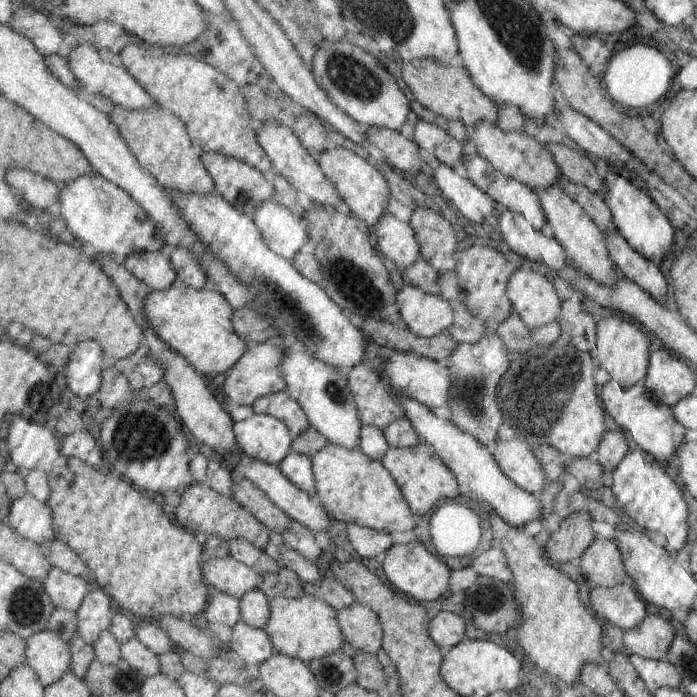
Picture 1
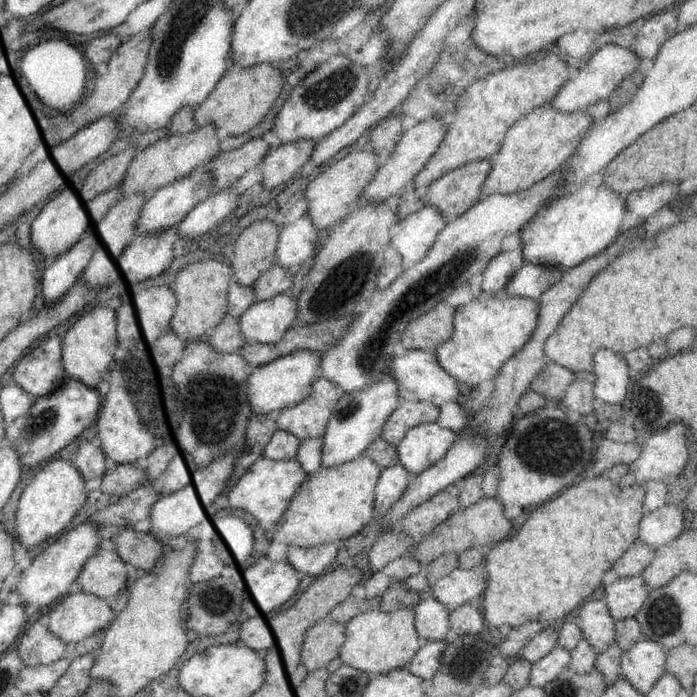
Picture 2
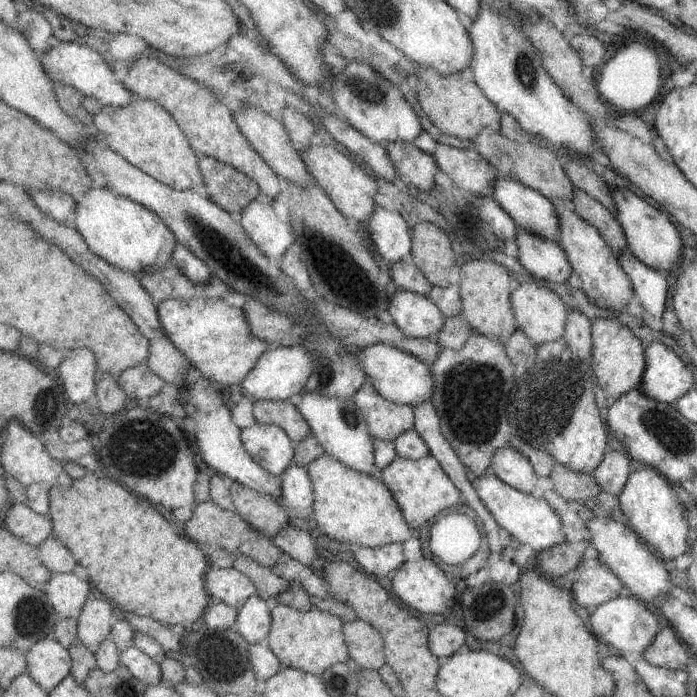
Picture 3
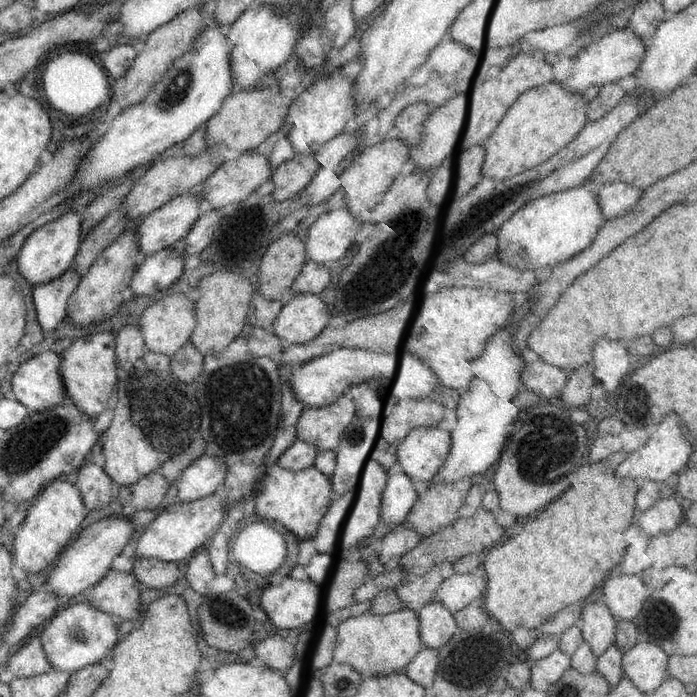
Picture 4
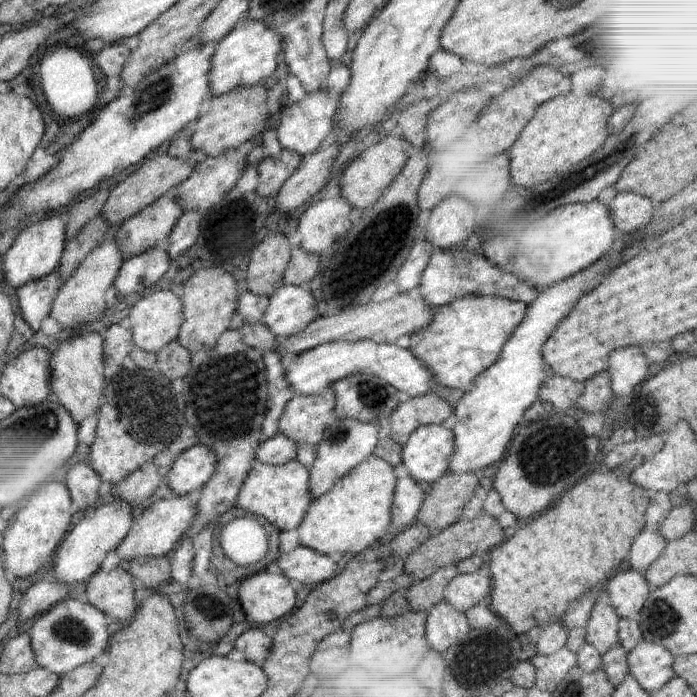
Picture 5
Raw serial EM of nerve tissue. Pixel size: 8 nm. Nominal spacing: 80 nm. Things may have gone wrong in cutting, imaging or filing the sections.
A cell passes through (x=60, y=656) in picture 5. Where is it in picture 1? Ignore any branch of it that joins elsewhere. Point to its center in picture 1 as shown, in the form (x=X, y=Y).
(x=621, y=605)

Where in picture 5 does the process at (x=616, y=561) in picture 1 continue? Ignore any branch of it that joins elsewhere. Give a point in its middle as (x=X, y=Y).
(x=113, y=592)

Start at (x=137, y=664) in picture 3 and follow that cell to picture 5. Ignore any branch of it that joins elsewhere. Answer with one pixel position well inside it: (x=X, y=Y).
(x=550, y=669)

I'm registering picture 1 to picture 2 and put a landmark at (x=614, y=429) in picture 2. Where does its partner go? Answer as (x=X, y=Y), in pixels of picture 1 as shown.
(x=75, y=421)

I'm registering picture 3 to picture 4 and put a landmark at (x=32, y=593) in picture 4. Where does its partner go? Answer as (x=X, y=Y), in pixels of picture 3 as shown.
(x=672, y=587)

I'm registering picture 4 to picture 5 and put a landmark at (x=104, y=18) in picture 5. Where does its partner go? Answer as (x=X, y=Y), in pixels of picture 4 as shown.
(x=112, y=24)

